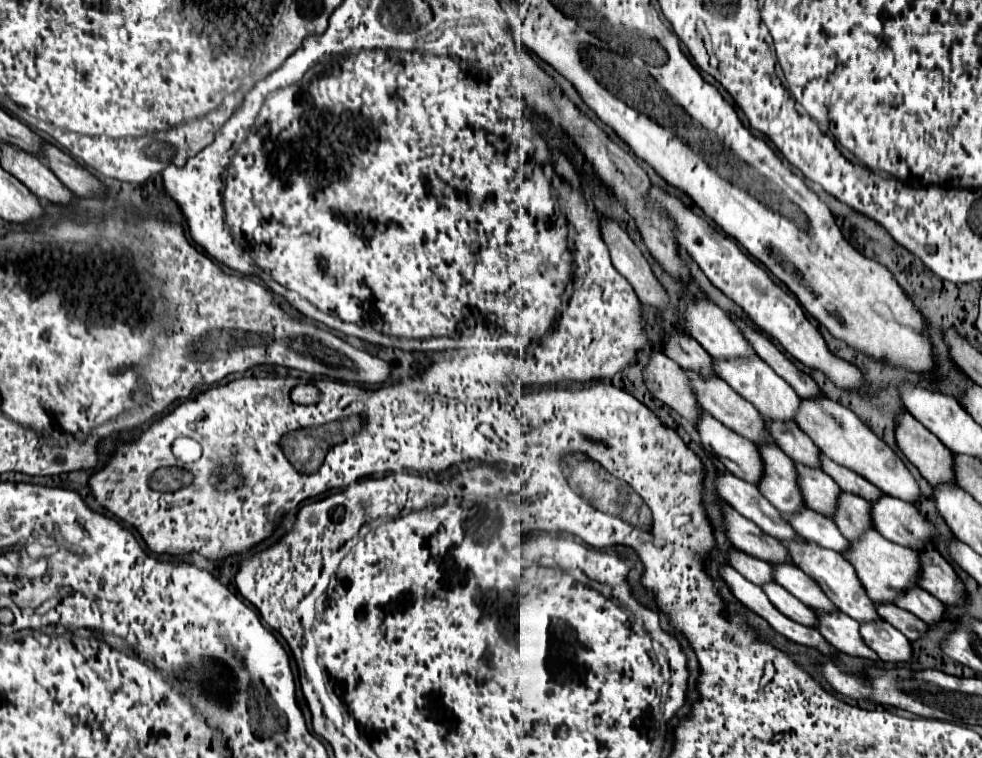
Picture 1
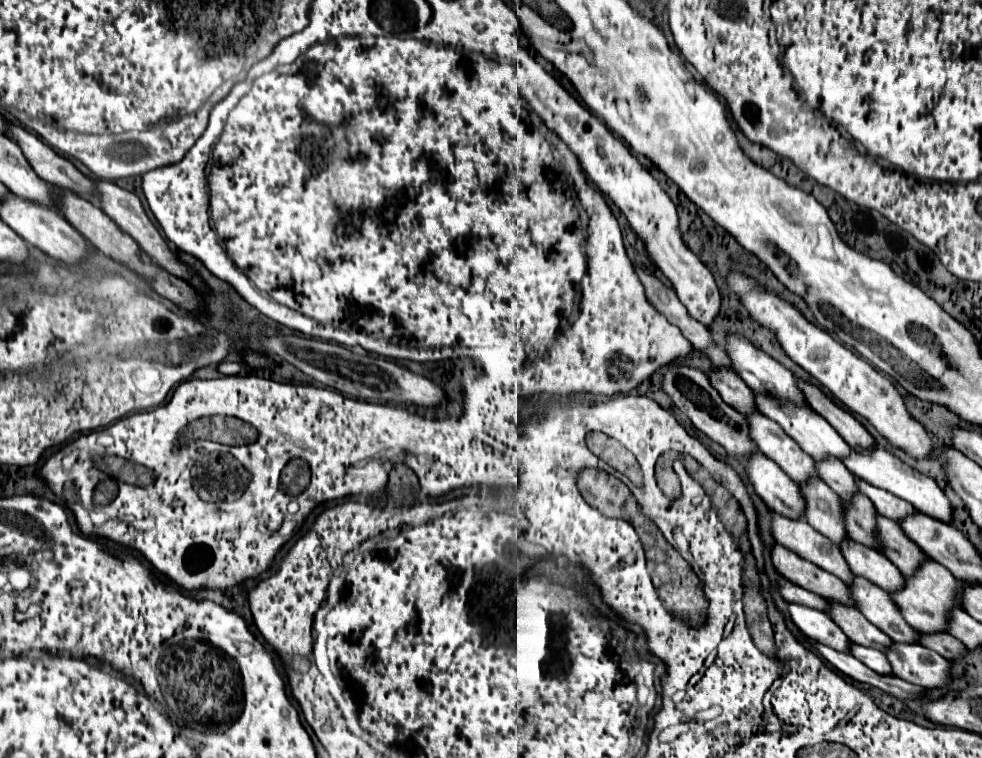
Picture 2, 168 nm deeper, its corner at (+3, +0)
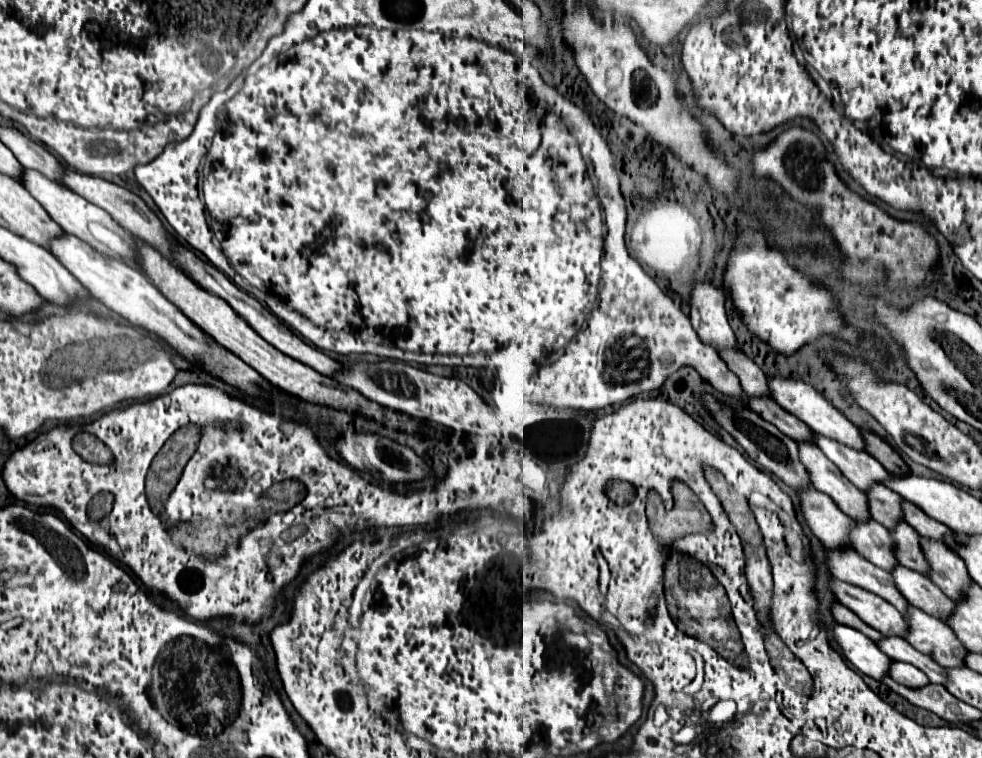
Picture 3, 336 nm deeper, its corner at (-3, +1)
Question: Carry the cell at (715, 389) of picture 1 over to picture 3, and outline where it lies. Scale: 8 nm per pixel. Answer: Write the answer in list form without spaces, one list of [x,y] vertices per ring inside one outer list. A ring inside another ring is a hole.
[[[802,440],[798,442],[798,454],[800,454],[800,462],[804,464],[810,482],[814,484],[816,490],[828,494],[836,506],[850,518],[854,520],[868,520],[868,504],[866,504],[866,494],[858,488],[854,488],[854,484],[850,484],[842,472],[838,472],[838,468],[834,468],[834,464],[830,460],[826,460],[826,456],[816,448],[816,444]]]

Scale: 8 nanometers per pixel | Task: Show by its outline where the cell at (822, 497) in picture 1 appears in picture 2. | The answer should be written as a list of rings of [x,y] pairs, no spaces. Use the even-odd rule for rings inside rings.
[[[858,493],[852,503],[846,503],[844,521],[854,541],[876,549],[876,545],[872,545],[872,541],[876,541],[876,507],[868,497]]]

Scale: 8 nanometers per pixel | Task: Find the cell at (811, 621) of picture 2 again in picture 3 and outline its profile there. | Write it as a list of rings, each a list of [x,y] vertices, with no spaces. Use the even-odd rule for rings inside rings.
[[[844,624],[832,626],[832,634],[842,656],[856,670],[860,670],[866,676],[872,676],[874,680],[886,676],[886,664],[890,664],[890,658],[882,656],[882,652],[878,652],[878,646],[870,638]]]

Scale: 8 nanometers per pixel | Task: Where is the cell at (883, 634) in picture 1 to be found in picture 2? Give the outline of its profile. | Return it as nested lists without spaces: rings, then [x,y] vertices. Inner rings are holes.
[[[894,643],[886,657],[890,659],[894,675],[908,683],[928,689],[948,687],[952,683],[952,663],[928,647]]]

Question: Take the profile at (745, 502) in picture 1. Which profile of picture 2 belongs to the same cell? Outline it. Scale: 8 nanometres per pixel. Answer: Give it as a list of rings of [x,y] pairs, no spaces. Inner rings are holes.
[[[778,513],[772,515],[772,533],[780,545],[794,551],[802,559],[808,559],[820,569],[840,577],[846,585],[852,581],[852,569],[844,561],[836,543],[818,533],[806,521],[792,521]]]

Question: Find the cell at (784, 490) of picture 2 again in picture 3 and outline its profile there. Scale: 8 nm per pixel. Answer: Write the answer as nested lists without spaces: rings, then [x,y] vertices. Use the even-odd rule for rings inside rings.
[[[796,490],[800,500],[800,512],[810,532],[828,548],[848,546],[848,530],[852,528],[850,516],[846,516],[830,496],[814,490]]]

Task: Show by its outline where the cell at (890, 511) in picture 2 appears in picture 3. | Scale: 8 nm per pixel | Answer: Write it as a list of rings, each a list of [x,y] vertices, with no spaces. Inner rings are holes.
[[[902,500],[902,516],[904,516],[904,522],[908,522],[920,536],[926,536],[932,540],[942,540],[944,534],[952,534],[950,528],[946,528],[944,524],[936,522],[930,516],[926,516],[918,506],[914,506],[908,500]]]

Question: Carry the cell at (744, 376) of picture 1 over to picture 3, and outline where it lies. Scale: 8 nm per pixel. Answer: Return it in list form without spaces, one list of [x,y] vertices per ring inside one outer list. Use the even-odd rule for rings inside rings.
[[[812,432],[812,440],[824,452],[824,456],[832,460],[840,468],[840,472],[860,490],[868,490],[870,484],[890,478],[890,474],[882,468],[882,464],[864,450],[848,448],[846,444],[816,432]]]

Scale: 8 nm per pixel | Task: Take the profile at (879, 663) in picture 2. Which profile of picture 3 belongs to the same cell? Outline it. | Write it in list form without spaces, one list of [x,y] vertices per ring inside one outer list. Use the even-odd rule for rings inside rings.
[[[896,660],[890,662],[888,676],[894,678],[894,680],[898,680],[900,684],[910,686],[910,688],[920,688],[922,684],[928,684],[928,682],[930,682],[928,676],[926,676],[922,670],[914,668],[914,666],[906,664],[906,662],[896,662]]]

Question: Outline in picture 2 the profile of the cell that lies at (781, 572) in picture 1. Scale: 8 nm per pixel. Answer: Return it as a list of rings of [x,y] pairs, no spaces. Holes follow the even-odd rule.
[[[830,603],[830,617],[836,625],[842,627],[842,631],[848,635],[850,641],[856,641],[860,645],[868,645],[872,649],[888,649],[888,645],[892,645],[892,639],[882,633],[880,629],[876,629],[876,625],[872,625],[868,619],[862,617],[862,613],[858,609],[852,607],[844,607],[838,603]]]

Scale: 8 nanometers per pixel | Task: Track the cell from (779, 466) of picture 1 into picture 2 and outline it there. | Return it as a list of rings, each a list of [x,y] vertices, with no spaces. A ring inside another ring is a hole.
[[[812,481],[812,485],[802,485],[802,491],[808,497],[806,521],[822,535],[828,535],[834,543],[850,541],[848,533],[844,531],[842,497],[834,493],[824,481],[820,481],[820,485],[816,481]]]

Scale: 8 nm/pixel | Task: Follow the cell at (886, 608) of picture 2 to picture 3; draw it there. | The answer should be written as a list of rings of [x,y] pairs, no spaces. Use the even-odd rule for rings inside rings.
[[[910,604],[906,606],[904,620],[908,624],[904,640],[910,646],[914,646],[918,652],[930,656],[940,666],[964,664],[962,652],[966,652],[966,648],[950,632],[950,628],[946,628],[946,624],[942,624],[942,620],[938,620]]]

